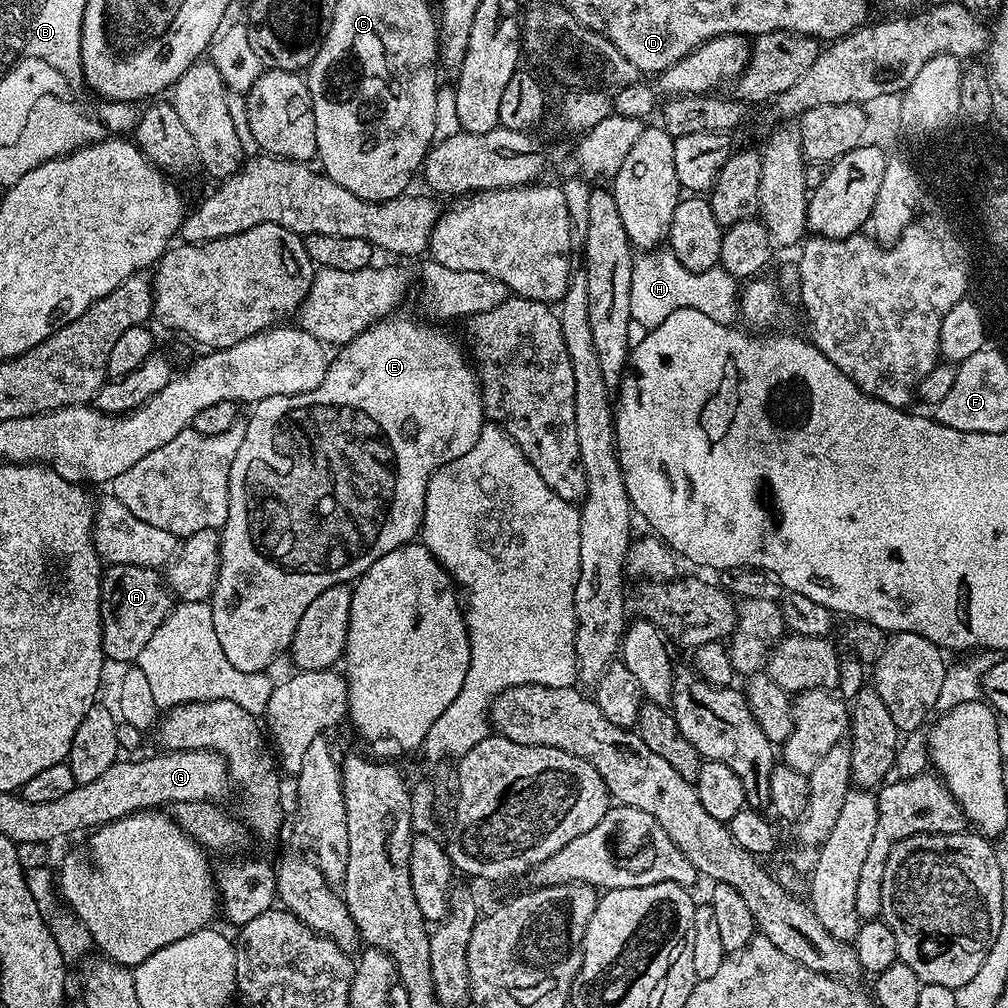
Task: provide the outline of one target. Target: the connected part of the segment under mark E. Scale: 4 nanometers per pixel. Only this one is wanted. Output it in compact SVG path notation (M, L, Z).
M385 318L376 321L372 327L367 328L362 334L358 334L358 338L354 338L348 344L343 345L339 349L337 356L331 357L326 374L322 378L322 382L318 386L314 386L314 390L303 392L302 394L294 394L293 396L271 396L265 400L255 401L252 417L246 420L246 438L242 438L242 447L238 450L238 458L234 458L234 466L230 466L230 482L228 483L228 517L224 523L224 527L219 529L220 533L220 570L216 585L210 597L212 606L212 617L214 618L214 631L218 633L218 642L222 642L222 654L226 654L226 658L230 662L230 666L234 666L243 672L264 672L267 664L275 658L279 652L284 652L292 644L292 660L296 663L295 667L302 672L310 670L322 670L323 668L332 668L341 663L344 655L344 647L346 646L346 634L348 633L348 623L350 622L350 602L352 601L352 588L344 583L355 581L368 567L374 562L378 562L378 558L382 558L382 554L390 554L390 550L394 550L399 544L411 544L417 539L420 523L424 517L424 503L426 502L426 490L428 483L434 472L437 472L444 464L454 462L454 458L462 458L462 454L466 454L466 450L470 450L470 446L474 446L474 442L478 442L478 434L484 428L486 417L484 415L484 407L482 406L482 398L480 397L480 381L477 380L473 365L470 363L469 357L462 351L461 345L451 340L446 333L440 328L435 328L432 324L423 324L420 320L396 320L397 318Z

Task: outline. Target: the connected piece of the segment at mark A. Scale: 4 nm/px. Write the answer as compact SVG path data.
M108 564L100 573L100 621L105 657L131 665L139 661L146 642L174 607L174 596L165 577L155 568Z

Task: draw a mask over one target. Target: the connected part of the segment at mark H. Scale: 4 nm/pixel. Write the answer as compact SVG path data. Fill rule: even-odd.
M664 246L644 250L632 261L630 278L630 314L648 329L656 328L674 310L702 310L706 318L714 318L719 324L732 324L738 316L738 280L725 268L715 267L705 272L691 272L674 258ZM737 284L737 288L736 288Z

